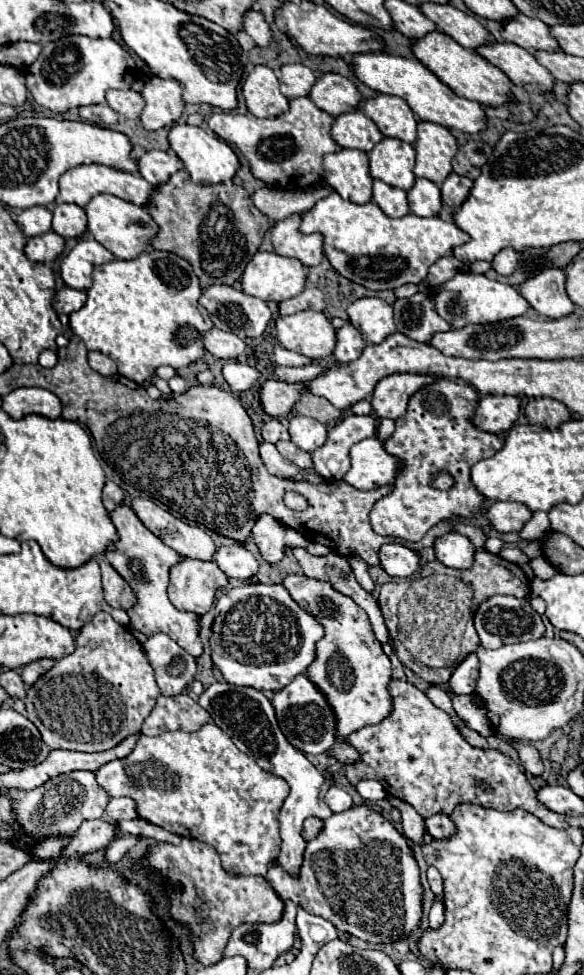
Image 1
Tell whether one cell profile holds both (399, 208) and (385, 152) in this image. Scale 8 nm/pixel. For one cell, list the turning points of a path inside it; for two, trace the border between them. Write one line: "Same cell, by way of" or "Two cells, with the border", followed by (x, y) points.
Two cells, with the border (374, 180), (380, 179), (381, 181), (387, 183), (387, 185), (392, 185), (393, 187), (404, 189), (407, 192)

